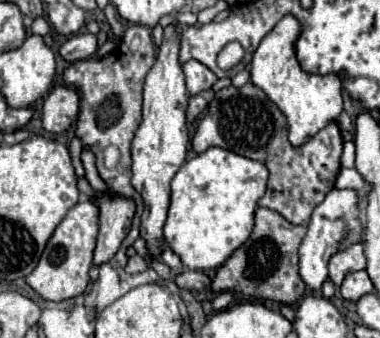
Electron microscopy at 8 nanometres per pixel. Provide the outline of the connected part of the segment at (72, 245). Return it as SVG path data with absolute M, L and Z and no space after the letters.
M80 201L74 205L62 223L56 227L54 235L46 243L36 269L26 277L26 283L48 301L64 301L82 295L90 283L88 271L92 265L92 253L98 237L98 207L92 201Z

